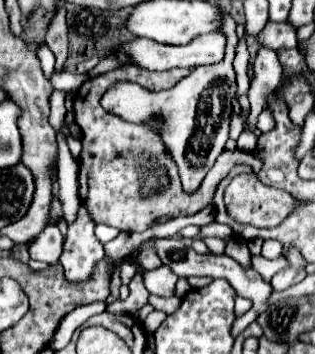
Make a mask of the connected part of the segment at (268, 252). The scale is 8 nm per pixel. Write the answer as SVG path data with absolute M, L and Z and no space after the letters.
M265 241L265 243L263 243L261 255L263 255L265 259L277 259L279 253L281 253L281 243L277 243L277 241Z

